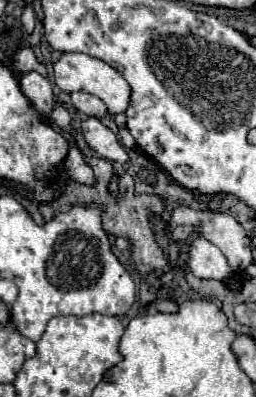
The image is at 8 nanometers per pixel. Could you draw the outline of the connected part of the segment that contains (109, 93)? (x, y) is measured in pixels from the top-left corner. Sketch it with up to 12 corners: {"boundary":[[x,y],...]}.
{"boundary":[[80,52],[54,62],[64,92],[98,96],[110,114],[130,104],[124,76]]}

